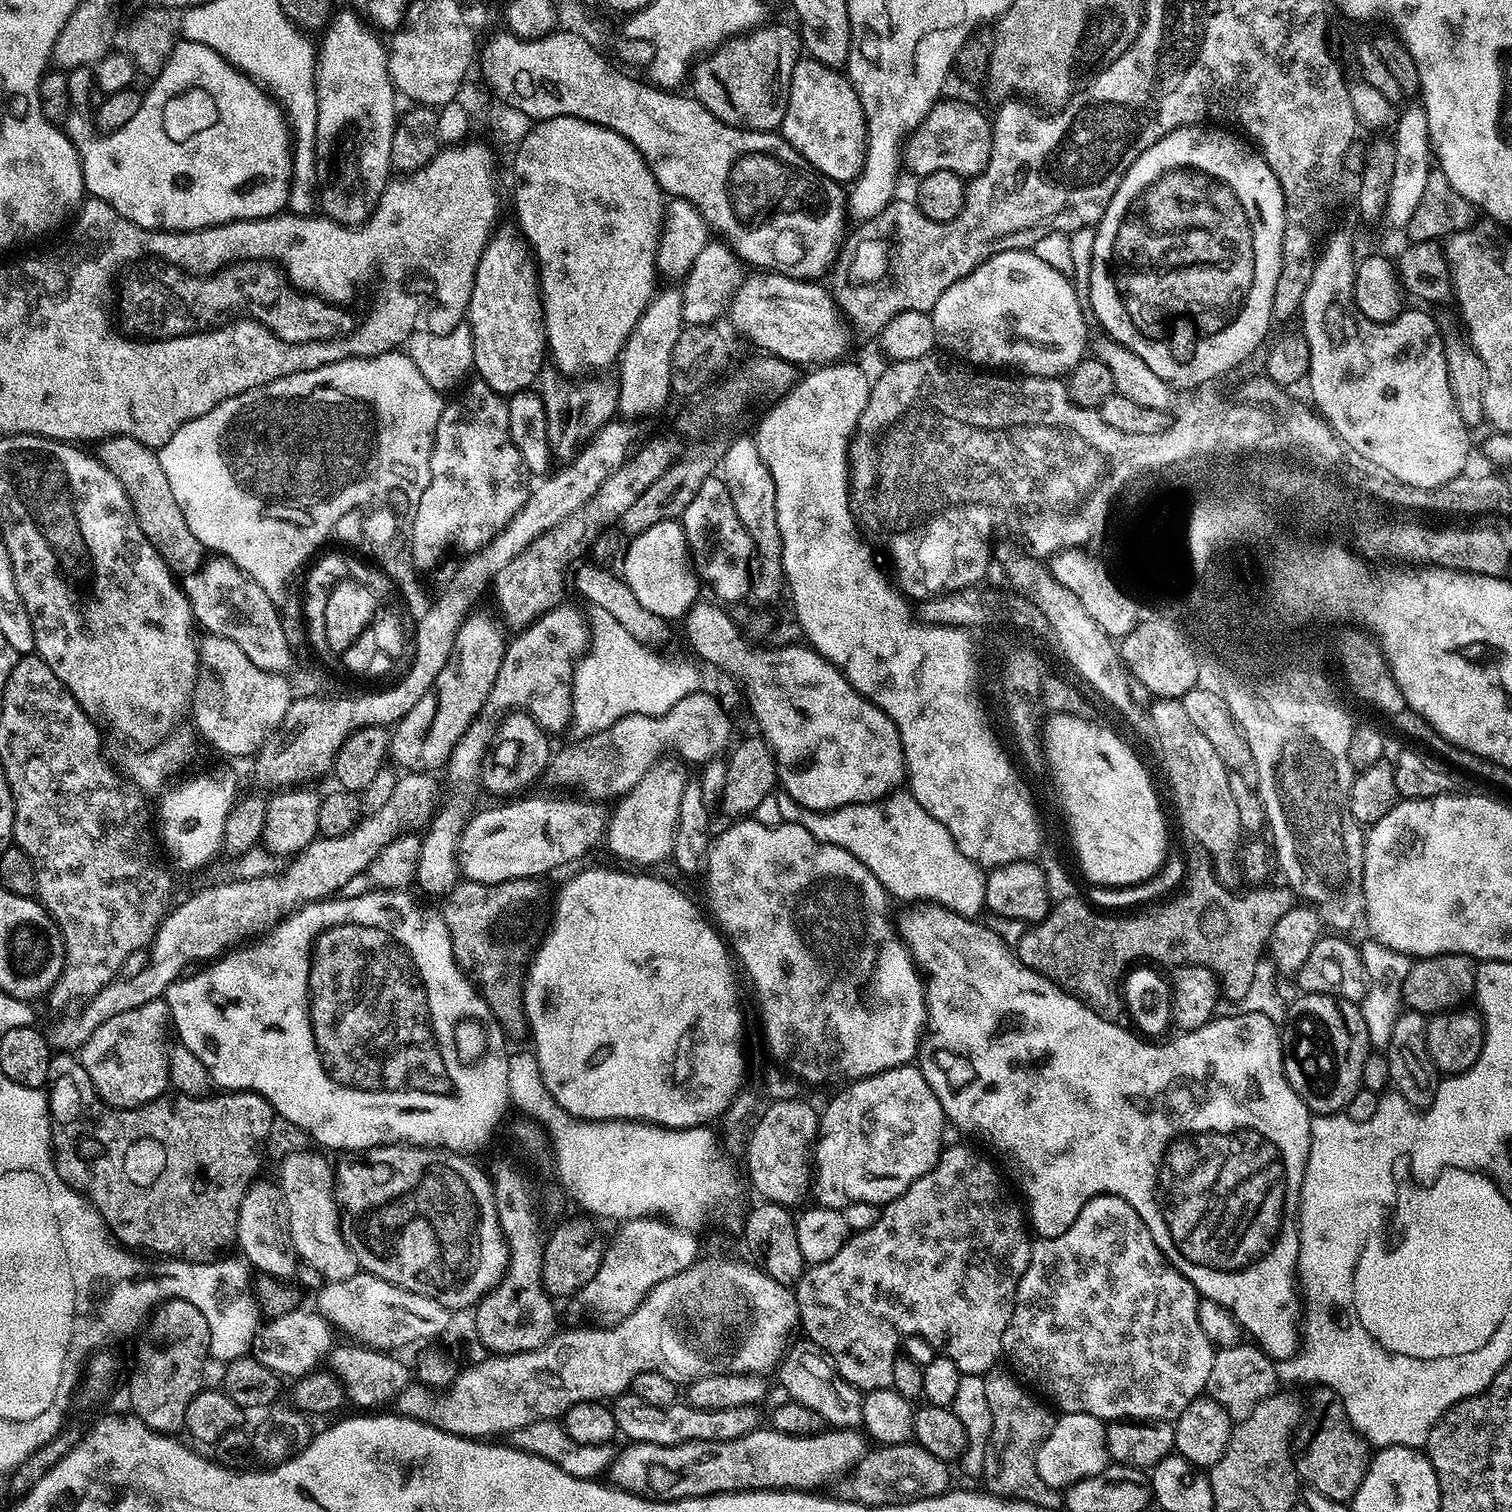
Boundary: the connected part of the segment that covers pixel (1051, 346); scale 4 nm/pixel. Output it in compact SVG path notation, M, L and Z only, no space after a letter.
M1032 250L999 252L998 255L991 256L984 264L973 268L972 273L966 278L954 282L954 286L950 286L946 290L946 294L942 294L942 298L938 298L938 302L931 310L931 316L939 347L949 348L954 355L961 356L961 358L956 358L972 366L992 366L988 364L997 364L997 366L1000 367L997 369L1000 370L1019 370L1021 373L1029 376L1051 376L1053 378L1060 378L1071 372L1074 366L1078 366L1081 360L1085 359L1087 353L1084 352L1088 348L1088 324L1084 321L1086 309L1078 304L1078 296L1075 294L1073 281L1069 279L1065 273L1054 270L1054 266L1046 266L1046 262L1042 262L1042 258L1038 258L1035 251Z

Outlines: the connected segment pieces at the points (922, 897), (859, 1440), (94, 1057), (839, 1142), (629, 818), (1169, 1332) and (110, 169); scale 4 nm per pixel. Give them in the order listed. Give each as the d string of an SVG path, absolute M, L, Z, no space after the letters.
M780 790L775 793L776 812L781 821L785 824L801 824L806 826L806 830L810 830L810 834L814 834L814 838L818 838L822 842L830 842L834 846L842 846L842 850L850 850L850 854L854 854L854 858L858 858L858 862L862 862L866 866L866 870L870 870L870 874L874 874L874 878L878 878L878 882L882 882L884 889L888 891L889 897L900 900L920 900L916 902L927 902L932 906L939 906L942 909L956 913L959 916L969 918L979 917L979 912L985 911L984 902L984 884L985 873L980 865L973 862L970 858L966 858L966 854L962 854L962 850L958 850L958 846L954 842L954 838L950 838L950 830L946 830L946 826L942 826L942 822L938 822L938 818L934 818L927 810L917 802L911 792L907 790L893 790L884 797L883 800L877 800L870 804L847 804L841 808L834 808L830 812L811 812L808 808L801 808L798 802L794 802L794 798L790 798L790 794Z
M760 1426L755 1432L748 1432L742 1438L734 1438L726 1442L686 1442L674 1446L662 1446L661 1444L637 1444L635 1442L625 1443L625 1448L619 1449L610 1469L611 1483L626 1492L632 1492L636 1496L644 1496L647 1500L693 1500L695 1496L718 1496L721 1492L762 1492L765 1490L820 1490L823 1484L836 1480L844 1471L855 1469L860 1461L868 1455L870 1444L863 1431L856 1428L841 1428L839 1430L825 1430L816 1436L798 1438L790 1434L772 1431L771 1427Z
M161 998L154 1002L146 1002L146 1006L134 1006L134 1010L122 1010L122 1014L114 1014L114 1018L106 1018L90 1034L90 1038L78 1049L80 1065L90 1074L90 1082L94 1082L94 1090L104 1103L111 1108L141 1108L169 1091L168 1082L168 1050L164 1039L170 1036L170 1017L168 1001Z
M900 1064L896 1068L891 1068L885 1072L879 1072L873 1076L867 1076L865 1080L851 1081L847 1086L841 1087L840 1092L828 1105L825 1106L824 1112L819 1113L820 1130L818 1139L814 1145L814 1194L816 1190L817 1205L826 1208L845 1209L852 1201L864 1202L883 1206L888 1204L894 1198L898 1198L904 1191L914 1182L918 1182L918 1178L922 1178L922 1174L926 1174L938 1162L942 1151L942 1141L944 1140L944 1125L946 1117L942 1106L938 1102L938 1098L934 1094L934 1090L930 1090L930 1082L926 1082L926 1078L921 1074L919 1067L912 1064Z
M657 766L649 768L647 774L639 780L627 794L619 797L620 804L611 811L610 819L606 829L606 845L620 860L625 860L625 865L640 866L636 864L660 864L665 859L671 857L674 850L674 838L676 837L676 827L678 826L678 806L682 806L682 794L684 793L684 785L686 777L684 777L685 769L680 768L664 768L665 766Z
M1095 1196L1084 1203L1078 1218L1066 1231L1054 1238L1040 1238L1033 1243L1030 1262L1018 1282L1012 1317L1006 1326L1003 1355L1012 1359L1013 1369L1024 1371L1025 1381L1033 1380L1046 1395L1052 1396L1051 1403L1057 1409L1060 1407L1061 1413L1090 1414L1105 1422L1127 1419L1175 1421L1182 1410L1186 1410L1186 1406L1190 1406L1190 1402L1197 1400L1207 1389L1214 1349L1206 1334L1202 1334L1202 1326L1198 1326L1196 1287L1158 1250L1154 1238L1150 1238L1150 1230L1146 1230L1142 1218L1138 1218L1131 1204L1127 1204L1122 1196Z
M180 38L177 39L176 45L174 46L171 60L166 62L162 74L157 76L156 79L153 79L150 86L152 86L152 89L147 89L142 106L138 110L134 121L134 129L136 128L136 132L132 132L133 130L121 130L118 132L105 132L101 134L99 131L94 130L93 117L88 114L72 114L69 115L66 121L67 139L72 141L72 145L75 146L77 152L80 153L80 169L84 172L84 187L95 199L105 200L114 210L118 210L118 214L122 214L122 218L126 218L138 226L142 226L143 228L155 228L166 232L196 232L200 228L210 228L213 224L230 224L233 220L264 220L267 216L283 213L285 209L288 208L288 189L290 187L292 157L290 153L290 134L286 125L286 116L281 110L281 107L277 104L277 101L273 100L272 97L268 95L267 91L261 88L256 81L252 80L249 76L245 76L244 73L238 72L236 67L228 63L224 57L217 54L210 46L202 46L193 40Z

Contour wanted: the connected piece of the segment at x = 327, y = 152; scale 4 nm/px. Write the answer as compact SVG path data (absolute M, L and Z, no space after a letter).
M337 11L329 19L323 33L324 41L318 44L314 180L318 185L318 204L323 215L341 222L363 222L376 209L390 179L390 142L398 123L398 93L392 87L388 73L385 41L375 36L373 25L360 12L349 11Z

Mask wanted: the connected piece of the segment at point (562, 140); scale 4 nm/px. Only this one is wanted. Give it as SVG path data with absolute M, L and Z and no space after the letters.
M577 116L550 118L533 123L529 133L515 145L514 152L516 152L516 176L520 179L520 185L516 188L516 216L520 219L521 232L519 235L526 241L538 265L540 300L544 304L544 339L551 363L553 360L556 363L555 371L568 378L579 377L576 376L579 372L592 374L595 373L592 372L595 368L608 368L611 364L613 367L619 361L620 354L624 351L624 343L630 338L638 318L642 318L646 306L658 291L656 255L666 215L666 193L656 181L648 163L644 161L644 155L629 140L622 138L622 134L614 130L603 128L600 124L591 124L589 120L579 120Z

